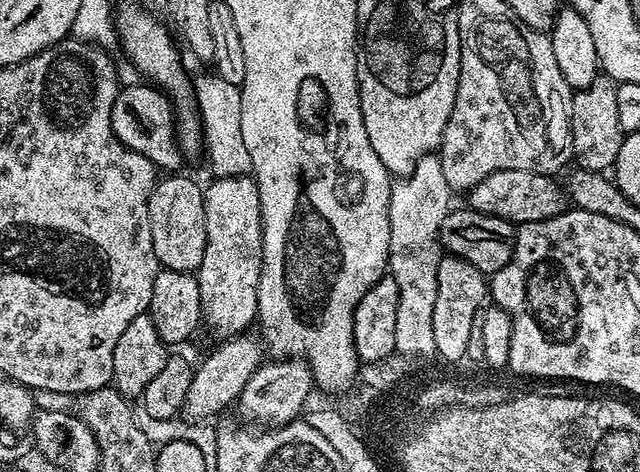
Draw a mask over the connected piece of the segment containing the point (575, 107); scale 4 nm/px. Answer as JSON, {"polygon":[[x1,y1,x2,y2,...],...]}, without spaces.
{"polygon":[[601,74,590,86,573,91,570,105,572,155,579,167,591,172,607,173,615,165,618,150,622,150,624,127,618,122,617,85]]}

